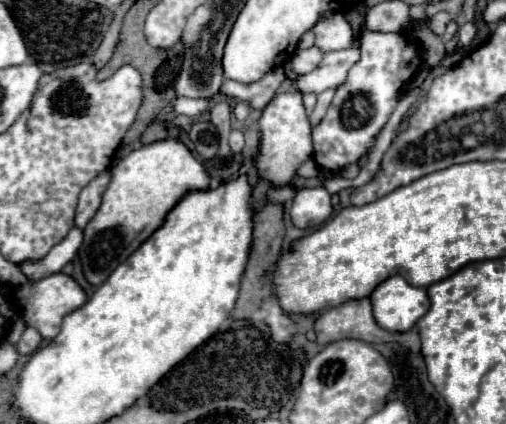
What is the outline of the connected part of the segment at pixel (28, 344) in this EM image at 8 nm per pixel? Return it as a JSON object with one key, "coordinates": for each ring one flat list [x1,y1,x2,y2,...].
{"coordinates":[[26,327,16,347,18,347,18,351,20,351,22,355,30,355,30,353,34,353,34,351,40,347,40,343,42,343,40,333,38,333,34,327]]}

